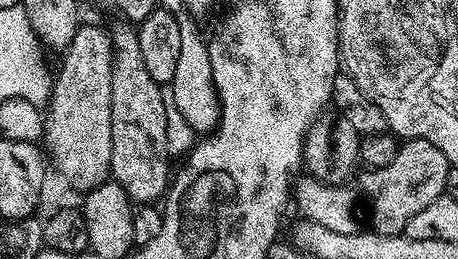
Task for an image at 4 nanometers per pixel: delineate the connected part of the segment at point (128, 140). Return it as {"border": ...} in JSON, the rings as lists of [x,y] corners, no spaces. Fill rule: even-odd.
{"border":[[[117,22],[114,28],[108,29],[113,43],[113,65],[111,66],[111,166],[112,179],[129,195],[134,205],[153,204],[166,195],[171,183],[169,163],[171,157],[166,145],[167,96],[162,85],[153,81],[146,63],[143,62],[142,51],[137,37],[138,29],[129,22]]]}

